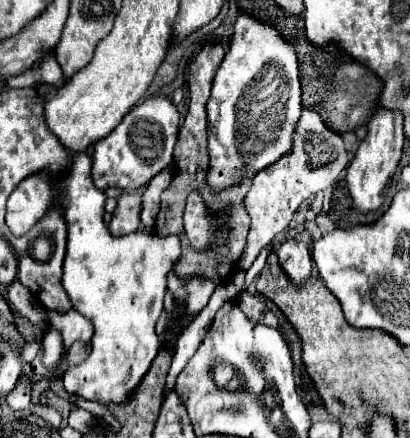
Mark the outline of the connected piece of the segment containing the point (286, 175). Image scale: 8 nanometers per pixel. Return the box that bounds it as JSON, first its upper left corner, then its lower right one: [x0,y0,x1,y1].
[239,109,347,271]

